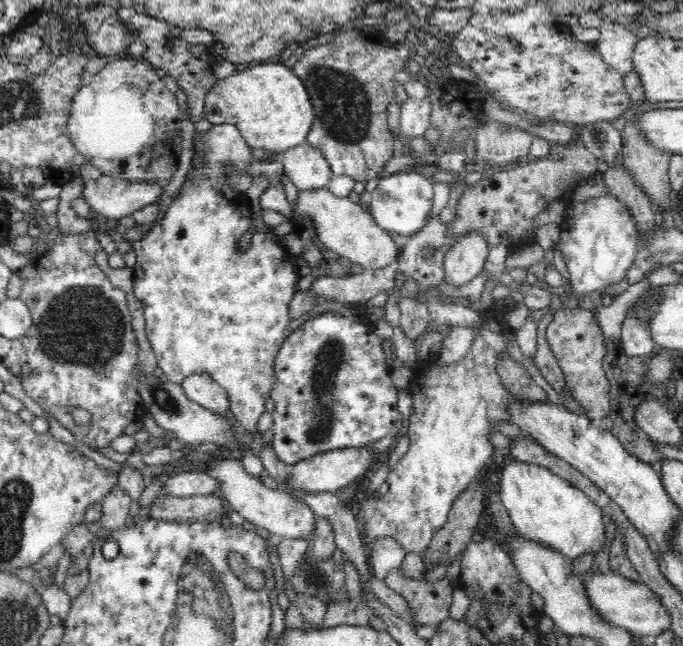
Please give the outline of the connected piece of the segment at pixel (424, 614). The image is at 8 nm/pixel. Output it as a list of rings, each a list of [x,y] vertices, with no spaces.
[[[402,569],[388,572],[384,583],[408,601],[412,615],[415,617],[415,624],[412,625],[415,629],[424,625],[431,625],[437,629],[439,624],[449,618],[452,594],[454,594],[450,580],[444,577],[430,584],[426,582],[426,578],[408,578],[400,572]]]

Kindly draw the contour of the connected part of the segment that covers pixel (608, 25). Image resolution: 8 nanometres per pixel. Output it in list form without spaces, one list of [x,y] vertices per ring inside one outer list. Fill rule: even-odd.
[[[605,19],[599,26],[600,37],[596,44],[600,54],[611,67],[617,68],[623,75],[633,69],[632,56],[638,38],[632,33],[632,28],[609,19]]]

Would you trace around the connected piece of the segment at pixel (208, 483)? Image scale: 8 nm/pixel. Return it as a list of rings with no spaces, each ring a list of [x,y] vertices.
[[[206,471],[184,472],[172,476],[166,482],[168,496],[190,497],[199,495],[218,495],[221,483],[210,477]]]

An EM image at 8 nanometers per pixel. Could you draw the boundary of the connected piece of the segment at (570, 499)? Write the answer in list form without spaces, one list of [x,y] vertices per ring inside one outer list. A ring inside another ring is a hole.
[[[506,462],[502,471],[500,498],[515,526],[515,530],[524,538],[528,541],[535,541],[535,544],[542,544],[543,548],[550,548],[551,552],[558,552],[568,561],[576,560],[582,554],[602,552],[602,546],[606,542],[604,514],[602,514],[601,507],[582,490],[552,474],[549,468],[534,463]]]

